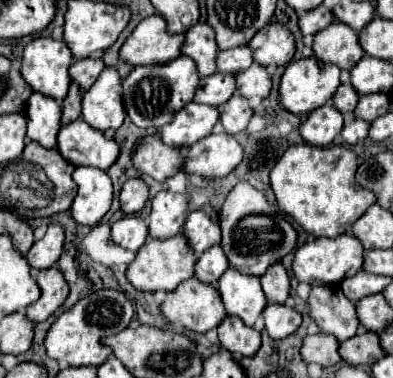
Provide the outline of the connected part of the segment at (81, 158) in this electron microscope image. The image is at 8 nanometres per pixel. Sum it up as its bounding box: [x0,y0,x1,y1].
[56,119,120,169]

